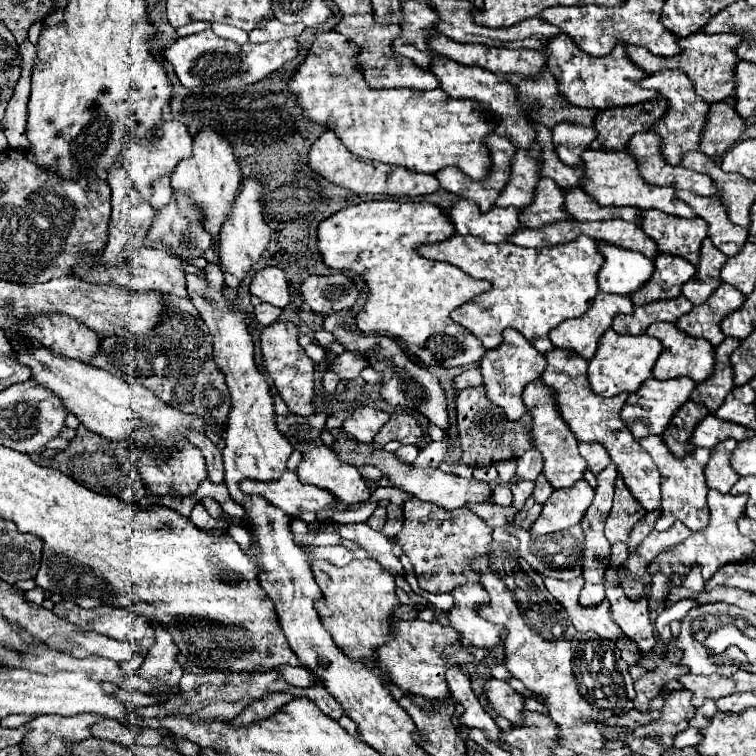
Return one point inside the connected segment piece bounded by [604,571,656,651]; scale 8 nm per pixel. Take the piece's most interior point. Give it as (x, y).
(632, 616)

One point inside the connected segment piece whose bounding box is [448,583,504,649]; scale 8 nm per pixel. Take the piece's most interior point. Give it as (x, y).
(474, 630)

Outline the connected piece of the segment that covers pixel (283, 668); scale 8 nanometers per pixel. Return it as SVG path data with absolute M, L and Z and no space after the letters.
M280 665L276 667L280 675L284 675L286 683L292 683L292 687L312 687L312 683L320 683L312 673L308 673L302 665L300 667L290 667L290 665Z

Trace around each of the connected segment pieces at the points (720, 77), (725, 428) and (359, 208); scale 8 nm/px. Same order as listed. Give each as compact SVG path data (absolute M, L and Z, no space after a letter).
M696 33L696 35L688 35L688 37L680 37L678 39L682 53L672 55L672 57L660 57L660 55L652 55L650 51L646 51L644 47L626 47L626 53L630 57L630 61L646 71L646 73L654 73L660 69L680 69L684 71L690 81L694 83L694 91L696 95L700 95L706 103L718 103L720 99L726 99L728 95L734 93L734 65L738 61L734 49L736 43L740 43L738 35L706 35L706 33Z
M708 415L698 423L696 431L692 433L690 443L696 447L712 449L712 447L716 447L716 443L720 443L724 439L742 441L742 439L750 439L752 435L754 435L754 431L748 427L742 427L742 425L730 423L730 421L722 421L714 415Z
M368 201L360 205L346 207L318 225L318 255L322 261L336 271L344 273L364 273L366 287L366 303L364 309L356 315L356 327L366 335L388 335L400 339L408 353L422 361L424 365L440 365L440 367L466 367L474 365L482 359L484 347L478 337L466 331L462 325L450 319L450 311L470 301L472 297L484 293L490 283L474 279L466 275L462 269L442 263L430 261L416 255L416 247L424 243L438 243L454 235L450 219L430 203L400 203L400 201Z

